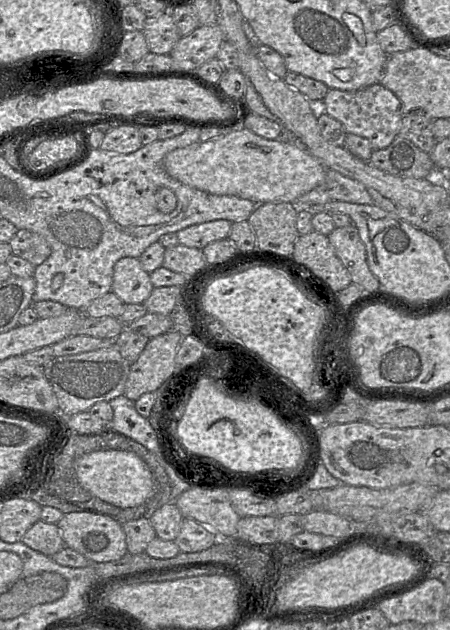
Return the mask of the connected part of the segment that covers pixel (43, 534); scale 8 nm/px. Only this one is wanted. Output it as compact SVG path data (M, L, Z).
M42 520L33 524L21 541L33 550L50 557L65 547L57 524L45 523Z

